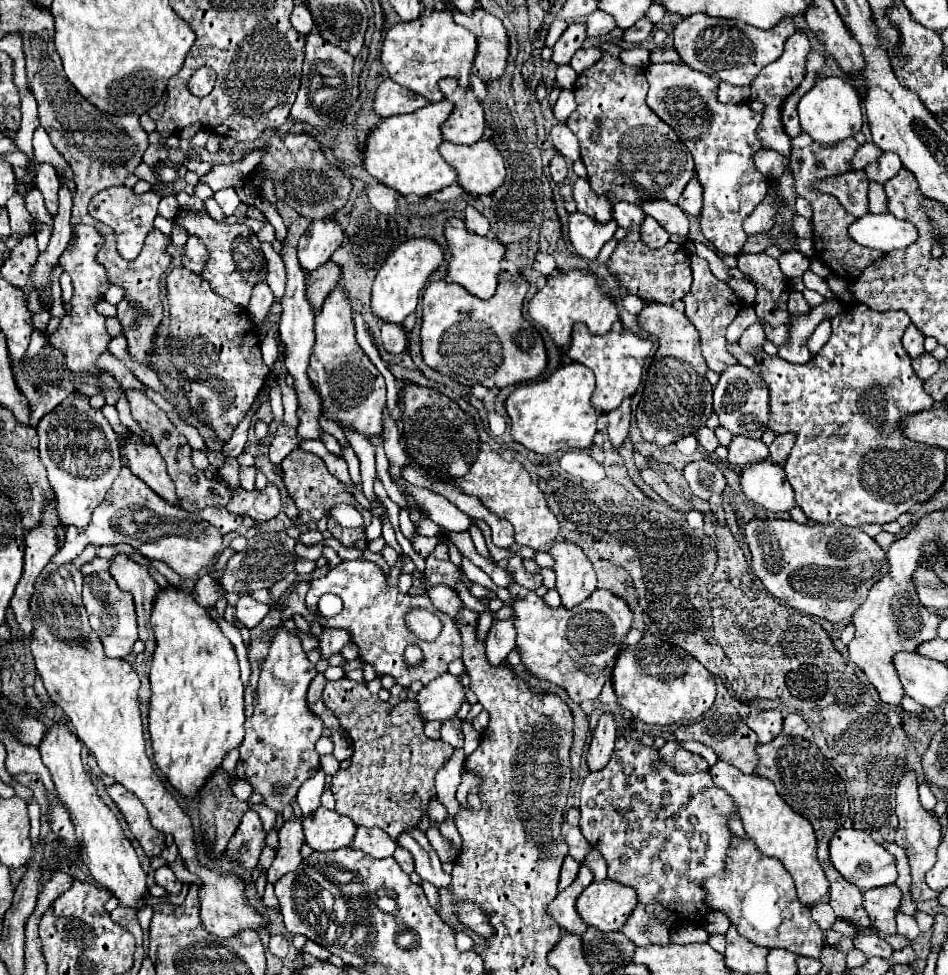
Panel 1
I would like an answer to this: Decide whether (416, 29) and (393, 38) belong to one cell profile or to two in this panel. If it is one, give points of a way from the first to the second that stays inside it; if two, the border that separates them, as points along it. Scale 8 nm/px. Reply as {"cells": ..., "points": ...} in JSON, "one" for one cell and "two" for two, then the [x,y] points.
{"cells":"one","points":[[404,35]]}

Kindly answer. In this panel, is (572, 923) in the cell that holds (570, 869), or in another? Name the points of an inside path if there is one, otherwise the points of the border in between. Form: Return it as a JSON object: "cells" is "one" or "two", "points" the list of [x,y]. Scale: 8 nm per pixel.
{"cells":"two","points":[[558,892],[563,892],[565,888],[568,888],[575,881],[575,878],[577,878],[577,874],[579,874],[579,870],[581,869],[582,865]]}

